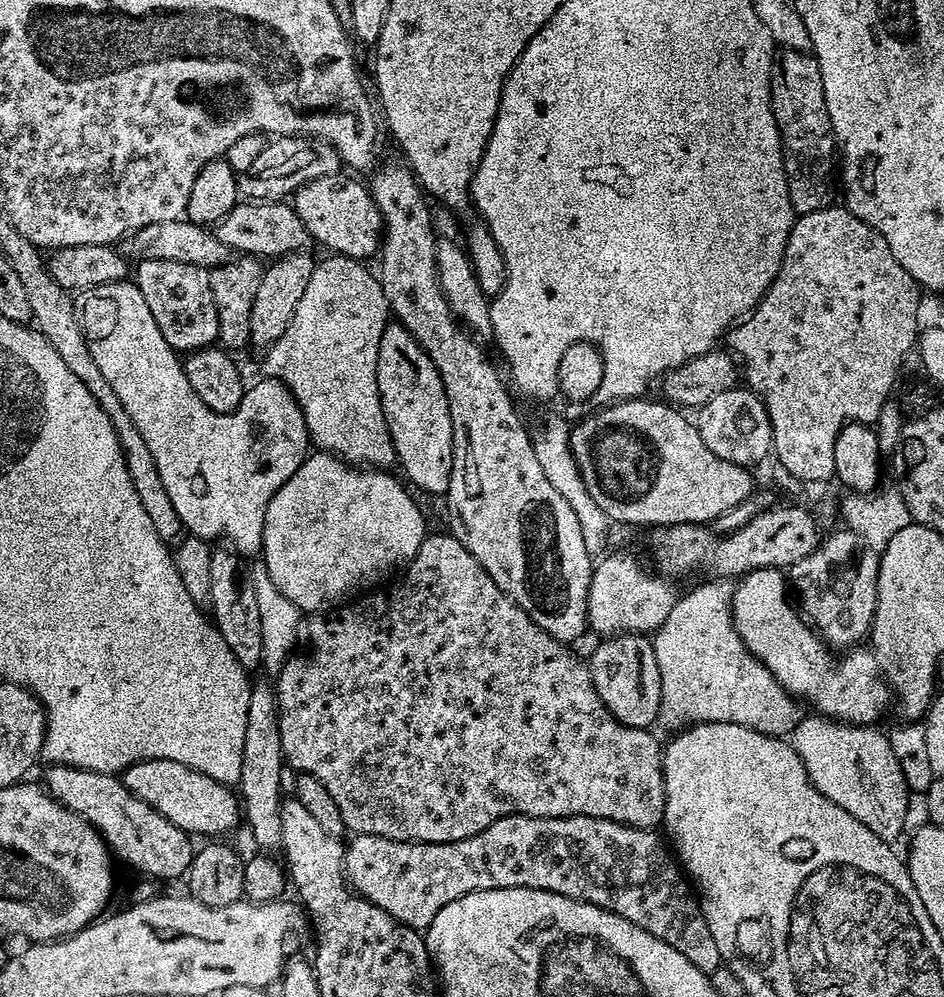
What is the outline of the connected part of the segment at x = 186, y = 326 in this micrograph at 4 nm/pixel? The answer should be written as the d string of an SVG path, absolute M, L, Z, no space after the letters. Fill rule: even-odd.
M144 259L134 270L134 283L162 330L163 338L177 353L211 347L218 339L218 310L210 289L209 269L186 262Z

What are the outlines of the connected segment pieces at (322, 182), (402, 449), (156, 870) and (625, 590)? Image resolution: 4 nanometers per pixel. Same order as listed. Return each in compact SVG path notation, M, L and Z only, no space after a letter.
M344 175L323 176L303 184L294 194L294 207L315 243L317 240L325 244L329 253L364 262L367 256L377 255L382 243L384 219L380 217L371 191L365 185L363 188L354 177Z
M389 322L382 330L376 381L398 468L408 475L407 483L424 492L447 493L452 473L452 423L444 383L426 350L398 322Z
M54 764L47 769L49 772L45 774L43 783L46 785L49 792L52 793L55 800L59 800L70 810L74 810L82 818L89 820L95 828L100 829L100 835L104 837L104 841L108 844L109 849L117 861L125 860L132 868L137 868L140 872L145 872L148 876L157 876L160 880L172 880L175 876L183 877L188 871L190 862L192 861L192 853L194 851L194 844L191 844L189 833L183 832L178 826L174 826L174 822L170 822L166 818L162 818L162 814L158 814L156 808L150 807L146 802L142 802L142 798L138 798L124 785L123 779L117 778L115 775L106 772L91 772L90 770L82 770L81 768L71 768L65 764Z
M628 552L603 555L595 563L588 586L587 618L589 629L600 636L623 635L626 632L650 634L660 628L678 598L665 577L650 576L641 562Z

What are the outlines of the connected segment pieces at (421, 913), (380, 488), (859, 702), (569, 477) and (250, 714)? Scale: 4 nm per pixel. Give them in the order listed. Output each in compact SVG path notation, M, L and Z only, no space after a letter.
M515 814L503 816L498 822L486 826L486 830L468 840L457 840L455 844L422 844L356 834L351 837L352 841L347 841L344 849L344 878L356 895L386 910L386 914L408 928L417 930L427 929L442 906L471 892L495 888L537 888L562 894L571 900L584 900L587 904L626 918L633 929L636 927L640 932L654 934L654 938L674 946L678 954L690 958L698 970L710 974L722 964L718 946L714 946L714 938L706 926L689 881L682 875L677 861L666 851L665 841L661 837L660 841L656 835L655 831L647 828L631 828L593 816L538 818Z
M316 450L309 455L307 460L302 462L302 466L297 472L279 488L274 494L274 498L270 498L270 502L266 506L266 518L264 519L262 559L266 564L266 570L269 571L270 579L278 588L279 593L284 594L294 606L300 609L301 613L319 614L351 601L357 594L376 586L371 586L371 584L386 579L395 568L397 570L403 569L412 561L414 554L418 554L426 535L424 516L420 513L415 498L411 496L413 493L403 483L400 485L390 473L391 471L381 470L375 466L349 464L347 460L341 460L339 456L334 456L330 452Z
M754 569L740 576L732 589L731 602L732 616L738 616L736 630L742 630L752 642L751 646L762 650L766 662L774 662L774 674L782 678L780 685L807 707L809 704L812 707L809 709L845 724L875 725L880 707L888 700L887 686L876 684L874 669L852 668L848 654L841 655L844 657L839 660L836 657L839 655L829 651L807 619L788 601L788 596L790 588L783 571Z
M550 415L542 424L531 431L532 444L538 457L538 462L542 465L542 470L546 473L546 478L562 498L566 499L574 514L578 517L578 524L581 527L583 542L588 552L593 554L601 553L606 544L606 536L610 521L608 516L600 506L590 497L590 492L586 490L585 482L581 478L577 463L574 462L572 447L569 444L569 434L571 423L565 421L560 415Z
M271 683L251 685L250 706L247 707L246 738L243 739L242 768L238 783L238 796L242 801L242 816L248 820L252 840L257 849L274 850L282 842L280 817L280 775L286 772L286 761L280 737L280 714L276 706L276 689Z

